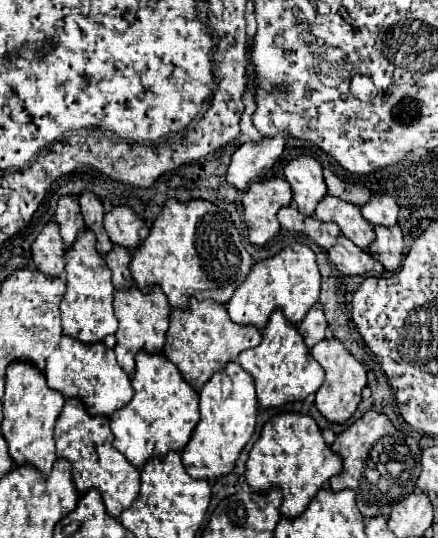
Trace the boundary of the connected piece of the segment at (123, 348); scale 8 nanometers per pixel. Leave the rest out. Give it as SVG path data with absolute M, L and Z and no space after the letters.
M154 286L150 294L142 294L138 288L126 290L126 292L116 292L114 296L114 314L118 318L118 330L116 330L116 360L120 368L126 374L134 372L134 358L138 350L146 350L148 354L158 354L164 348L166 340L166 330L170 324L170 304L166 300L166 294Z

